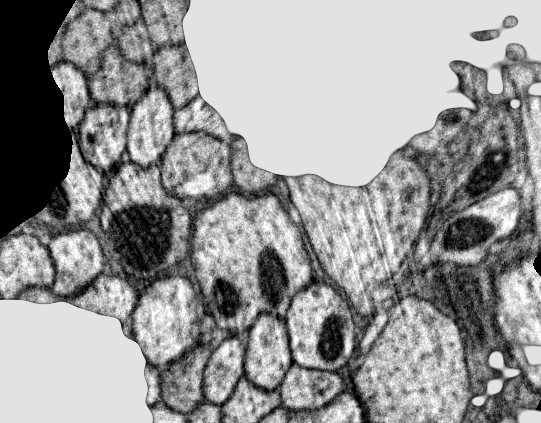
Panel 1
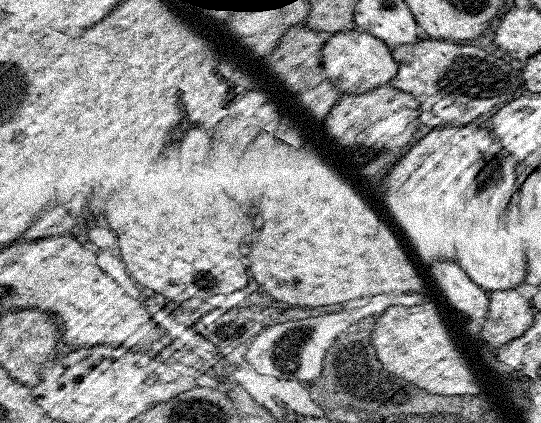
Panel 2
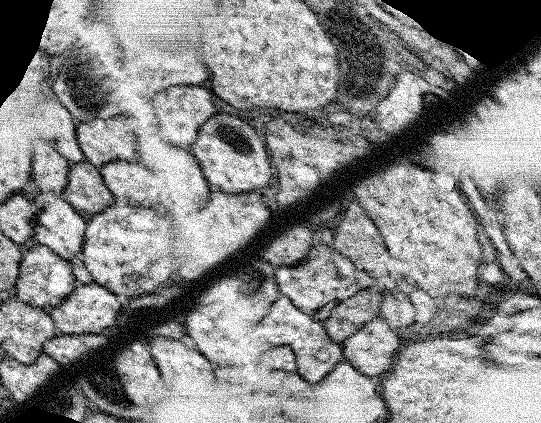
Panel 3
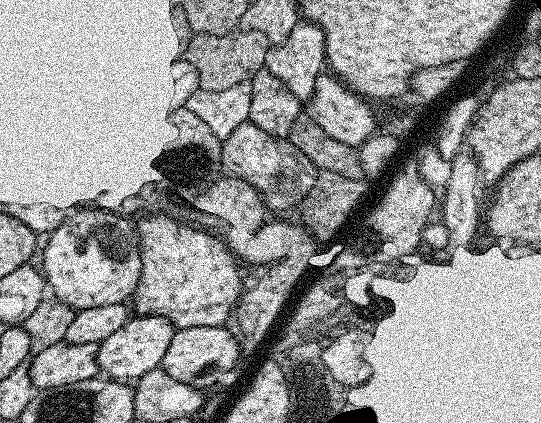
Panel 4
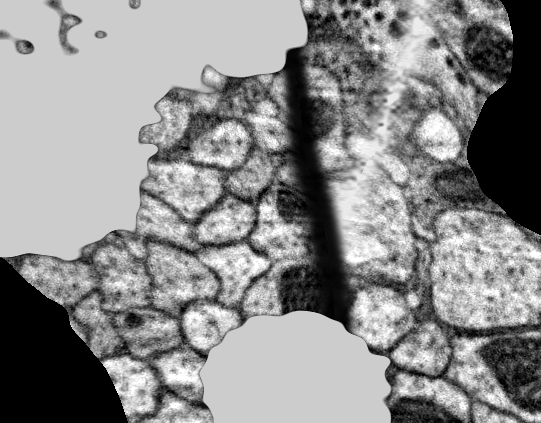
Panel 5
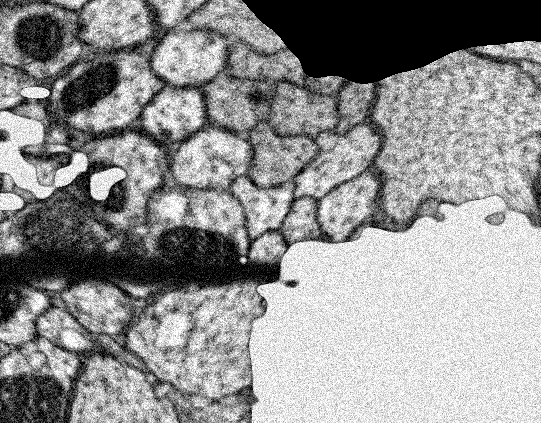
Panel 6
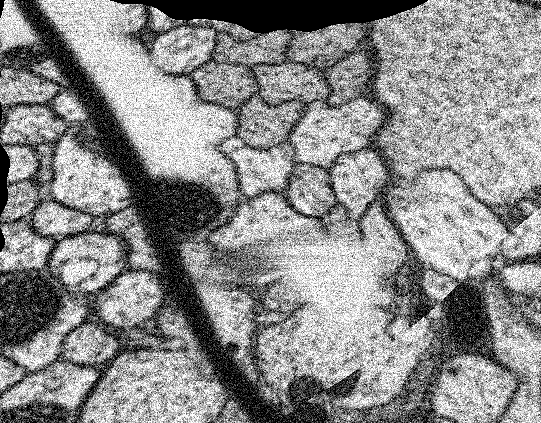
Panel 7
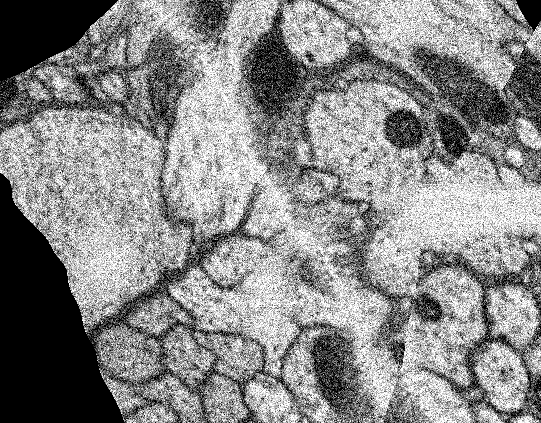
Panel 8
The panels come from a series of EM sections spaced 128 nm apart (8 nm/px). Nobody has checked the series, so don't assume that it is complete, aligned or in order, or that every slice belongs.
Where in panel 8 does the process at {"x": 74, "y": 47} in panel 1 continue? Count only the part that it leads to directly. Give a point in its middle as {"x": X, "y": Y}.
{"x": 169, "y": 389}

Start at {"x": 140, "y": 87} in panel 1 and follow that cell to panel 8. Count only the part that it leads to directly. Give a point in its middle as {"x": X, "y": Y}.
{"x": 222, "y": 399}

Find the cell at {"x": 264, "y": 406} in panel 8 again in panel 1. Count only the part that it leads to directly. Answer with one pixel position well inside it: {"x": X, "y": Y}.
{"x": 150, "y": 125}

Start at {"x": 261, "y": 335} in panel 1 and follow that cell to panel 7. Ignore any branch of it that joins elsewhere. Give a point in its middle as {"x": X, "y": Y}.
{"x": 90, "y": 262}

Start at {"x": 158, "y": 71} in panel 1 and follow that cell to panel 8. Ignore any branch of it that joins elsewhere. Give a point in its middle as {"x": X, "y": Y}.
{"x": 240, "y": 358}

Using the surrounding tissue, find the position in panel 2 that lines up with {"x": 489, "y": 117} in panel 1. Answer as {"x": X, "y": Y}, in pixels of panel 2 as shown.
{"x": 186, "y": 307}

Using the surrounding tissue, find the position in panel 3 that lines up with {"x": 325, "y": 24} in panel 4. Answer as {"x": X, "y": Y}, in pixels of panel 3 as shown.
{"x": 381, "y": 409}

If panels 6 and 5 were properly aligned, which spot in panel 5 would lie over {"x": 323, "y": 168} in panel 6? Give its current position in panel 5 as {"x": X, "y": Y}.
{"x": 176, "y": 243}

